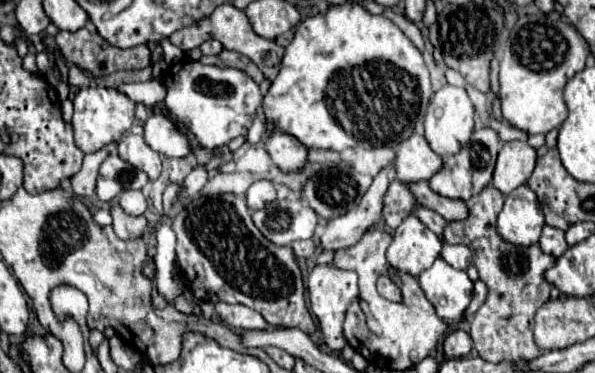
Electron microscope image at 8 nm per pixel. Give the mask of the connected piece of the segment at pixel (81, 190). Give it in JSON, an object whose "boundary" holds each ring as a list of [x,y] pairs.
{"boundary":[[[102,148],[102,150],[98,150],[98,152],[94,152],[94,154],[86,154],[86,156],[84,156],[82,170],[70,178],[72,190],[74,190],[76,196],[84,196],[84,198],[94,196],[98,168],[100,168],[100,164],[104,162],[104,158],[106,158],[108,154],[110,154],[110,150],[108,150],[108,148]]]}

